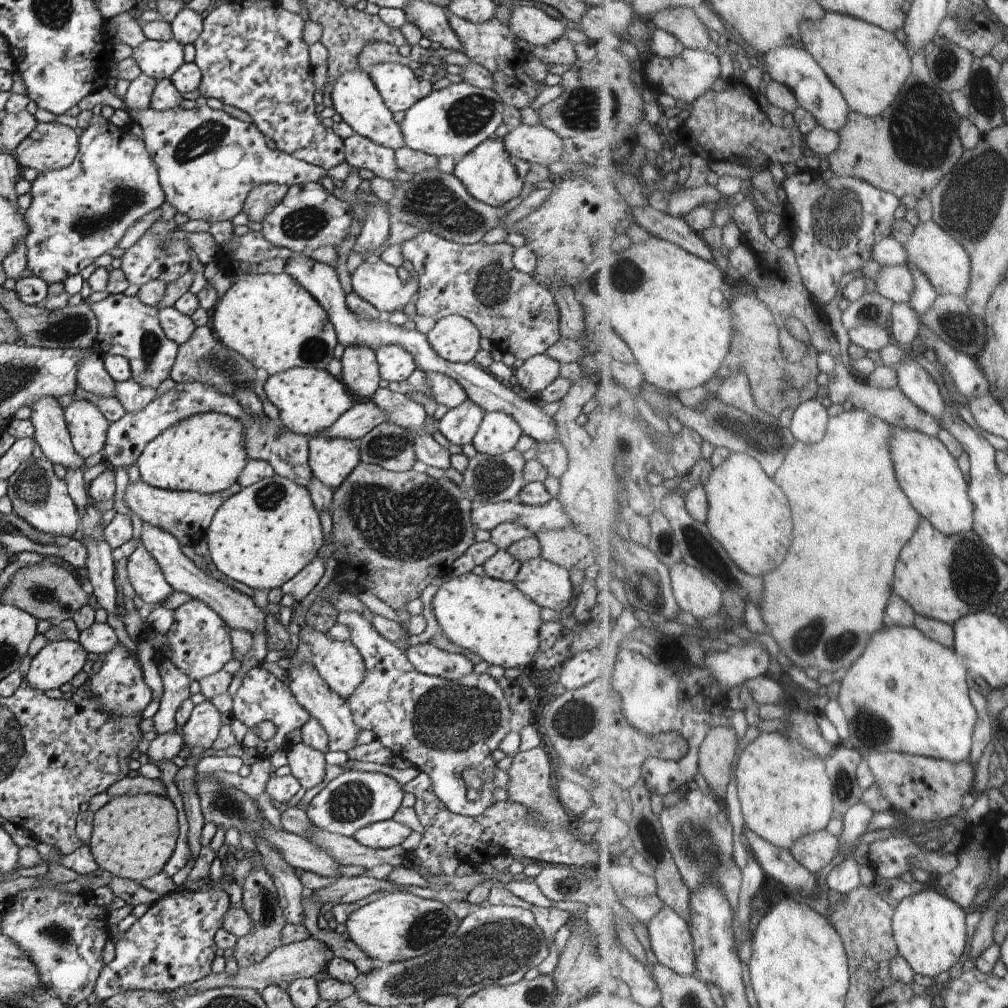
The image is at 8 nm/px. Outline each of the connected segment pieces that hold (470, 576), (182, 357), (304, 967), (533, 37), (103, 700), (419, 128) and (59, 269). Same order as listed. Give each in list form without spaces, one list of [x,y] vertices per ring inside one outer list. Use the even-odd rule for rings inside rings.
[[[467,572],[458,577],[447,577],[445,583],[443,583],[439,590],[433,597],[432,600],[433,612],[434,616],[436,616],[436,620],[438,624],[440,624],[440,628],[442,628],[442,632],[445,634],[446,638],[450,640],[450,642],[454,642],[456,646],[460,646],[464,651],[470,650],[470,652],[474,652],[474,654],[478,654],[482,660],[486,660],[488,664],[492,667],[497,667],[501,671],[506,668],[530,668],[532,662],[534,660],[534,654],[536,654],[536,650],[540,646],[540,637],[538,634],[538,630],[543,620],[541,619],[541,608],[534,602],[531,598],[528,598],[525,594],[522,594],[516,586],[513,585],[510,581],[503,581],[500,579],[494,579],[485,576],[478,576],[474,573]]]
[[[207,328],[196,329],[192,338],[179,345],[178,356],[172,367],[171,379],[176,383],[201,382],[216,388],[218,392],[237,399],[234,394],[236,388],[252,388],[252,383],[256,377],[256,368],[238,352],[228,348],[217,340],[213,330]]]
[[[311,936],[306,940],[282,945],[273,950],[260,964],[254,964],[248,968],[239,968],[237,974],[210,973],[206,978],[197,980],[192,984],[185,984],[184,988],[194,988],[198,993],[219,987],[236,987],[236,988],[250,988],[256,991],[265,989],[268,985],[277,985],[284,980],[288,983],[298,980],[298,978],[314,977],[316,973],[322,972],[327,968],[328,964],[328,950],[330,948],[322,941],[318,941]]]
[[[514,6],[507,18],[510,32],[532,47],[546,46],[566,34],[566,26],[536,6]]]
[[[117,641],[116,646],[102,658],[100,671],[89,675],[87,680],[92,696],[96,696],[98,704],[112,716],[141,714],[152,700],[152,690],[144,682],[142,666],[131,654],[134,653]]]
[[[464,81],[432,91],[406,112],[401,122],[406,147],[436,158],[454,156],[455,160],[472,152],[493,136],[504,120],[501,96],[491,88],[480,88]]]
[[[95,105],[88,128],[79,137],[79,148],[74,162],[64,168],[42,171],[32,182],[30,207],[25,210],[24,218],[30,226],[26,245],[26,273],[39,276],[47,285],[62,283],[68,276],[80,274],[98,256],[110,253],[124,238],[126,230],[140,220],[144,214],[162,206],[166,197],[160,186],[158,168],[151,152],[138,136],[129,133],[128,126],[115,124],[101,115],[103,105]]]

